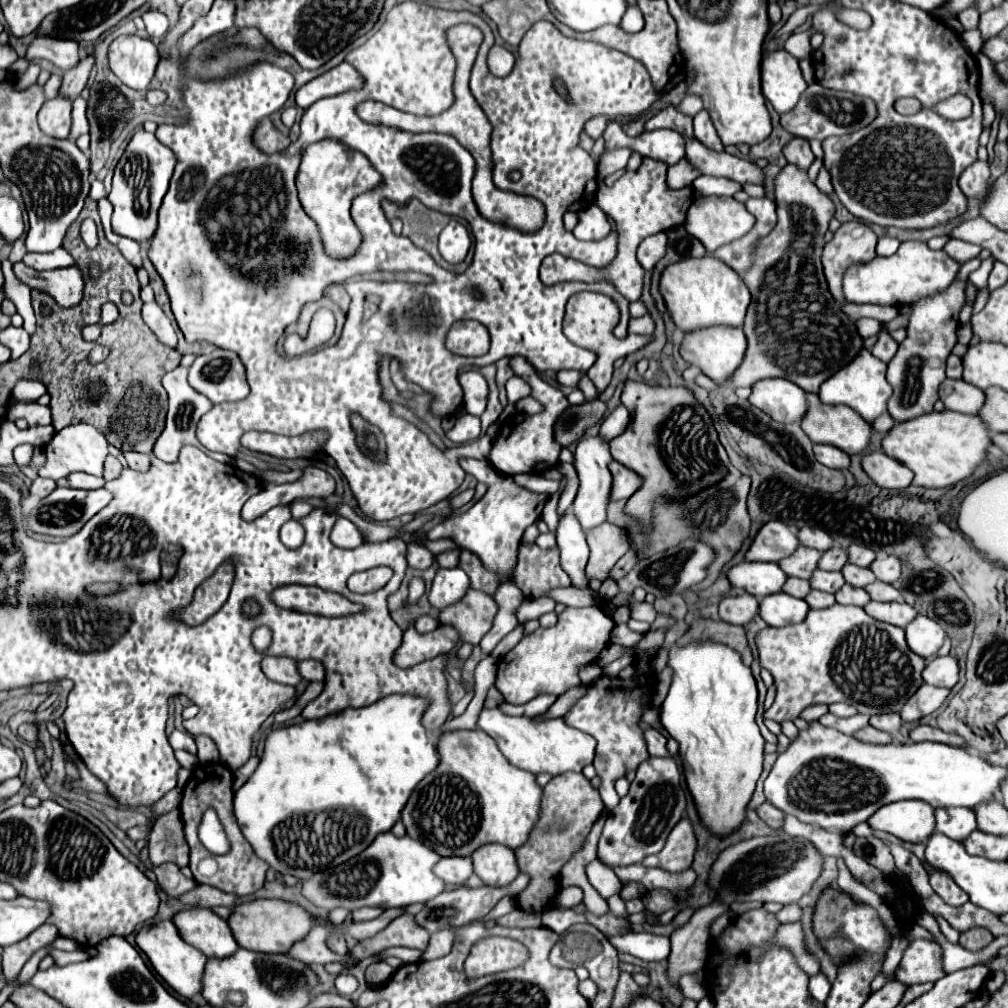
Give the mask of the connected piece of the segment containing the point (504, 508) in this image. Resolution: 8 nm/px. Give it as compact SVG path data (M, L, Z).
M462 459L460 465L466 473L473 474L478 482L484 481L486 493L464 515L448 517L440 521L436 527L432 527L428 531L428 539L452 539L460 549L468 549L476 553L488 569L500 573L502 577L510 573L512 565L516 563L516 551L518 551L522 533L526 531L528 525L538 521L538 517L542 515L544 503L540 501L538 493L532 493L516 485L510 475L500 473L486 460Z

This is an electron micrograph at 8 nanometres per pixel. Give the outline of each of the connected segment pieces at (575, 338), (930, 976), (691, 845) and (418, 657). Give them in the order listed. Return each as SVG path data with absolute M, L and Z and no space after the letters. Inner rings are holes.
M578 293L568 299L562 329L564 329L564 335L576 345L598 345L598 361L587 371L598 394L607 388L612 379L614 361L634 353L636 349L642 349L650 341L650 337L642 337L642 335L628 335L626 339L616 339L612 335L612 329L616 327L616 323L618 323L618 309L612 299L598 293Z
M914 939L904 951L904 957L896 969L896 979L906 985L916 985L926 981L934 983L946 975L940 961L942 961L942 949L938 943Z
M684 817L668 835L664 849L642 861L644 867L660 867L668 873L682 873L690 869L696 851L696 839L690 821Z
M414 625L404 631L402 645L394 653L394 663L402 669L414 667L426 659L434 659L440 653L448 653L458 645L460 637L452 625L440 625L428 635L420 635Z

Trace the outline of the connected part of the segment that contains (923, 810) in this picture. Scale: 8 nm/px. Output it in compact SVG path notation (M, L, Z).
M896 801L880 807L868 825L902 841L926 843L934 831L934 807L926 801Z

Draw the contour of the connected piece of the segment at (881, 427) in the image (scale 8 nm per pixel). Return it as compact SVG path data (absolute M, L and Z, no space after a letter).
M882 413L882 415L876 417L876 421L872 421L870 425L872 425L872 429L874 429L876 433L888 433L888 431L894 427L894 421L892 421L892 417L890 417L888 413Z

